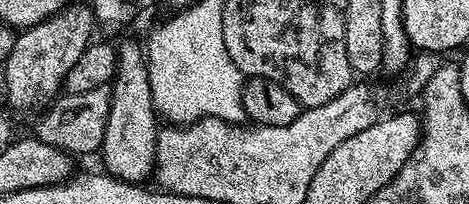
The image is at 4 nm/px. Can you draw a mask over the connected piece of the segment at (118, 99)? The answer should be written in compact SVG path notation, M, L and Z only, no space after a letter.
M135 41L118 42L117 52L119 65L115 68L109 119L101 142L102 168L117 181L143 183L141 181L150 178L155 172L155 148L161 125L155 122L157 110L151 99L144 46Z

